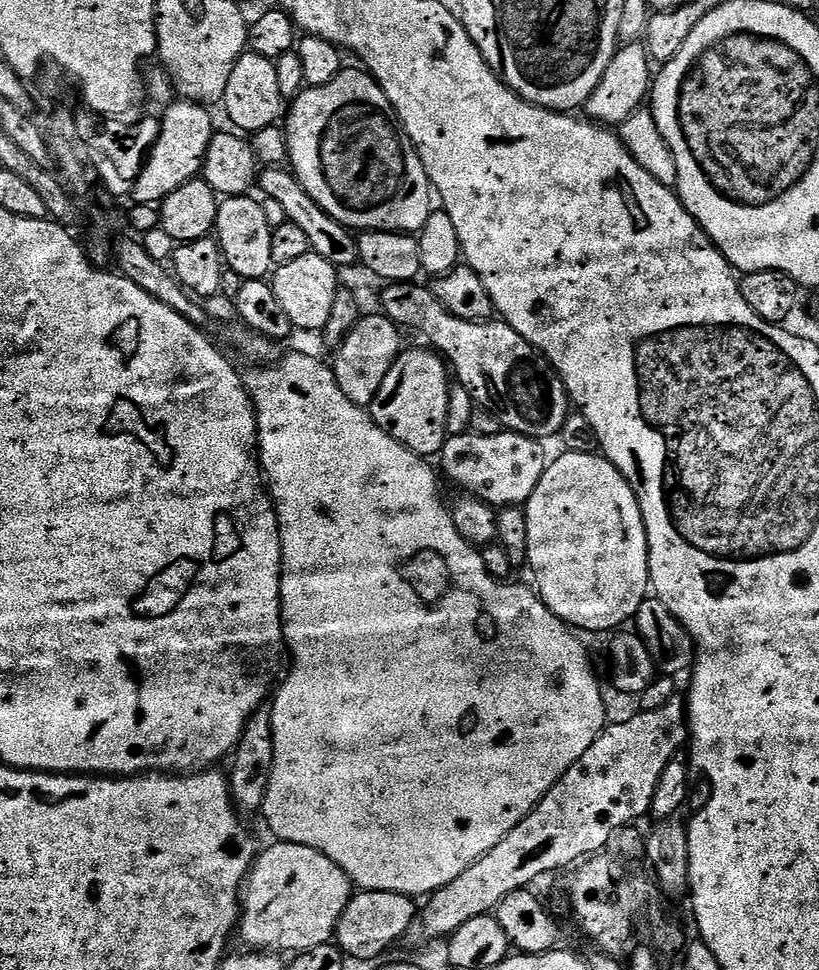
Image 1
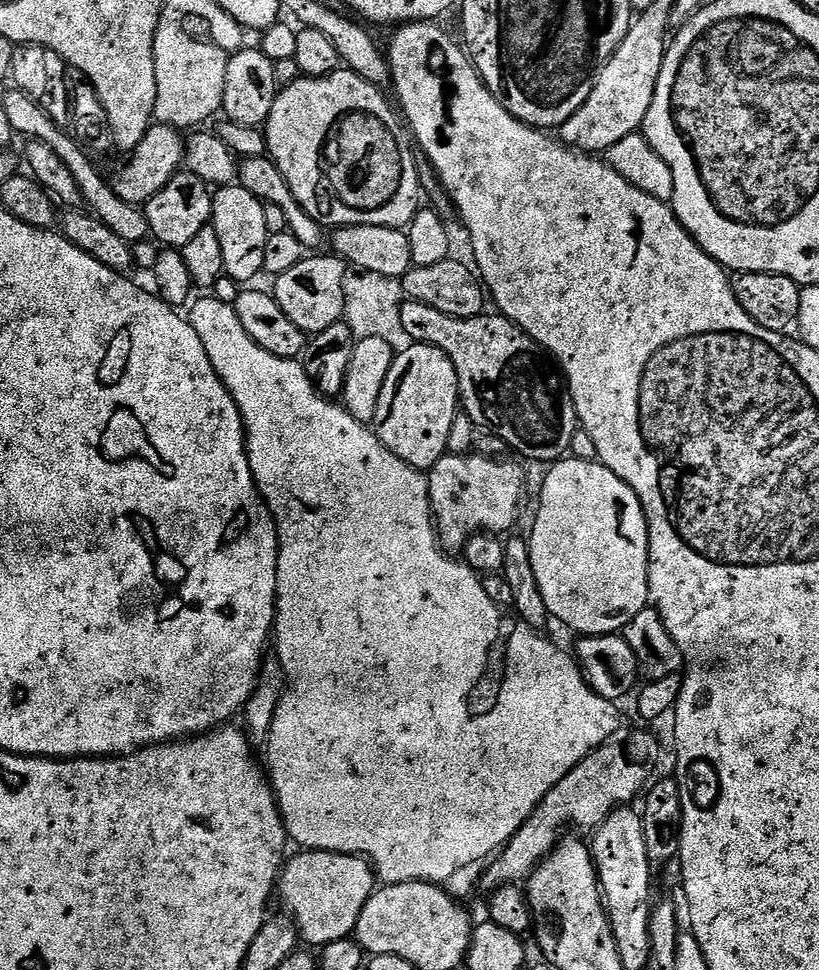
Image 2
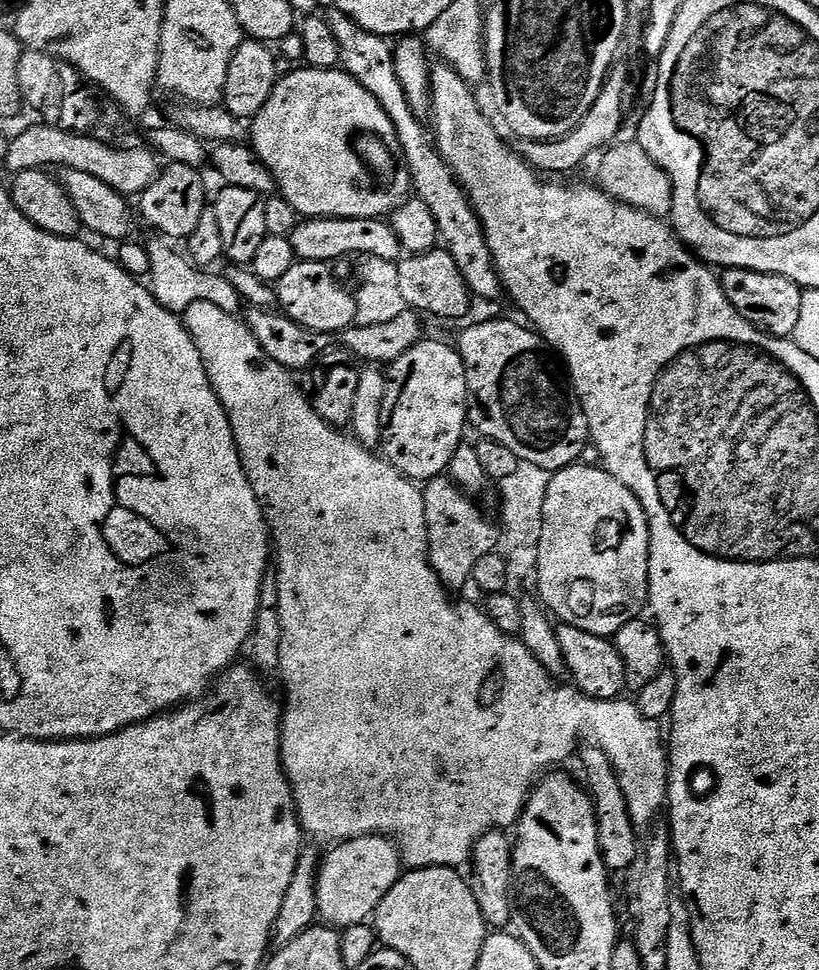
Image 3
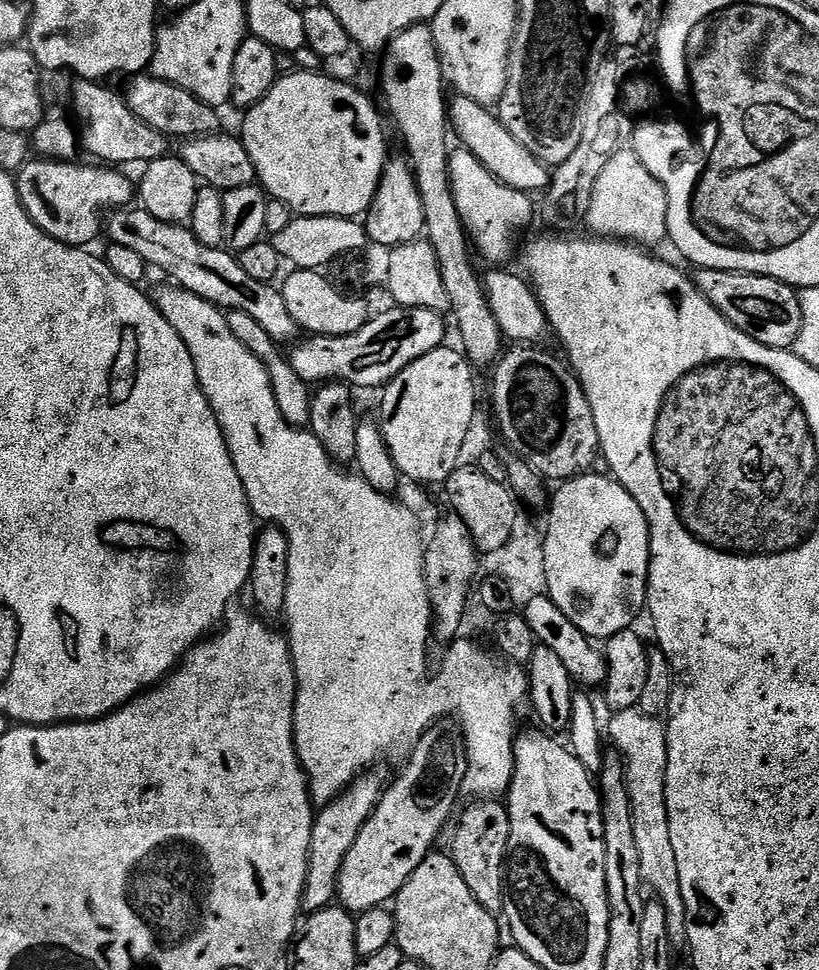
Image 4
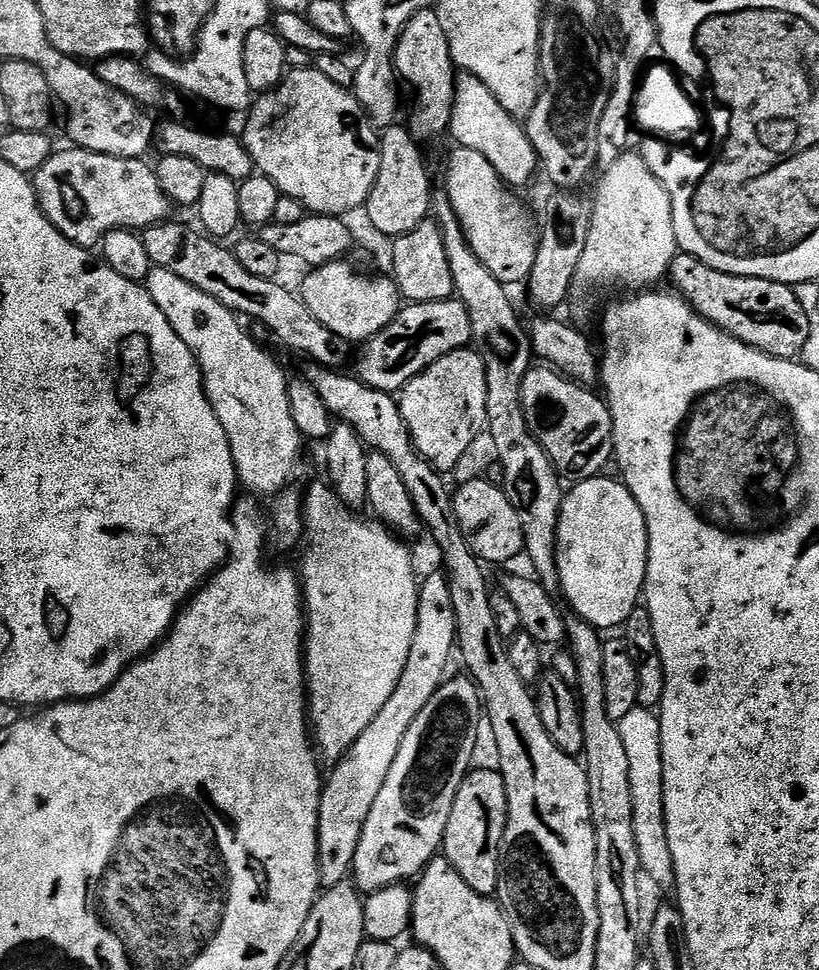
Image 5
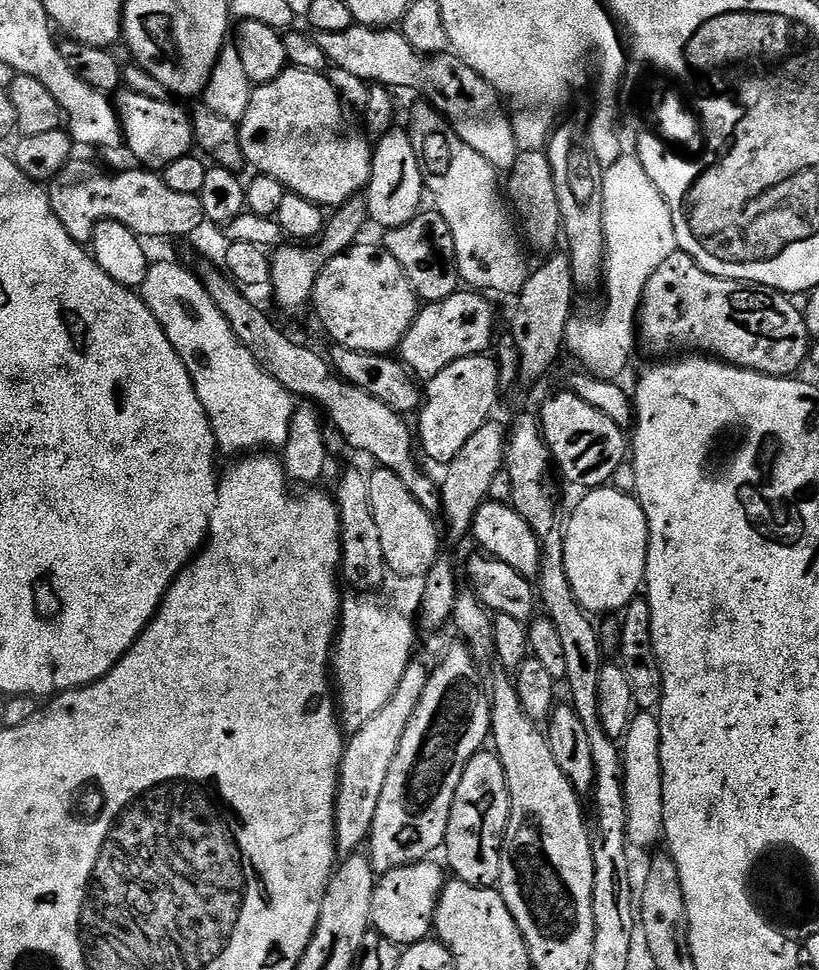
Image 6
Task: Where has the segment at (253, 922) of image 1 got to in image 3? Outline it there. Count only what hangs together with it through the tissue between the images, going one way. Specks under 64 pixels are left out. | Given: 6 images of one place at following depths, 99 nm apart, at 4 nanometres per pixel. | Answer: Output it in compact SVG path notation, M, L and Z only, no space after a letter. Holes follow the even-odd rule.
M359 836L335 845L336 848L320 861L320 873L316 879L318 890L318 916L325 925L343 930L355 924L365 923L375 917L376 908L390 894L402 875L402 852L395 840L387 836Z

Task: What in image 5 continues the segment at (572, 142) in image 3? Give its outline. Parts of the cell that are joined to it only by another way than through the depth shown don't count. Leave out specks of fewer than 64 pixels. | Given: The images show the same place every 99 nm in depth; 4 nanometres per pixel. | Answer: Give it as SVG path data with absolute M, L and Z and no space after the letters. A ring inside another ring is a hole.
M461 71L456 78L456 96L452 102L452 123L450 136L456 139L455 143L462 148L478 150L490 166L500 176L505 184L513 189L520 188L532 176L532 162L534 153L528 137L520 134L517 140L514 137L500 136L500 116L502 112L488 96L488 88L474 74ZM475 96L482 96L484 100L475 100ZM516 187L516 188L515 188Z

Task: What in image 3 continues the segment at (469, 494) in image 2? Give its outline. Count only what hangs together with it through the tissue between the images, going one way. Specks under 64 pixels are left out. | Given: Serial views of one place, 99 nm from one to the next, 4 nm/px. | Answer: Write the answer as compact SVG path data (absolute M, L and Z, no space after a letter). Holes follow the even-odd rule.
M447 475L439 476L433 480L427 481L423 485L424 505L426 506L426 530L428 531L428 561L434 570L434 574L438 574L438 578L444 583L444 587L449 590L455 588L469 587L472 575L474 574L474 566L478 566L478 562L482 558L493 555L499 546L500 529L497 521L491 520L478 505L475 504L473 497L464 489L459 488L457 484L452 483Z

